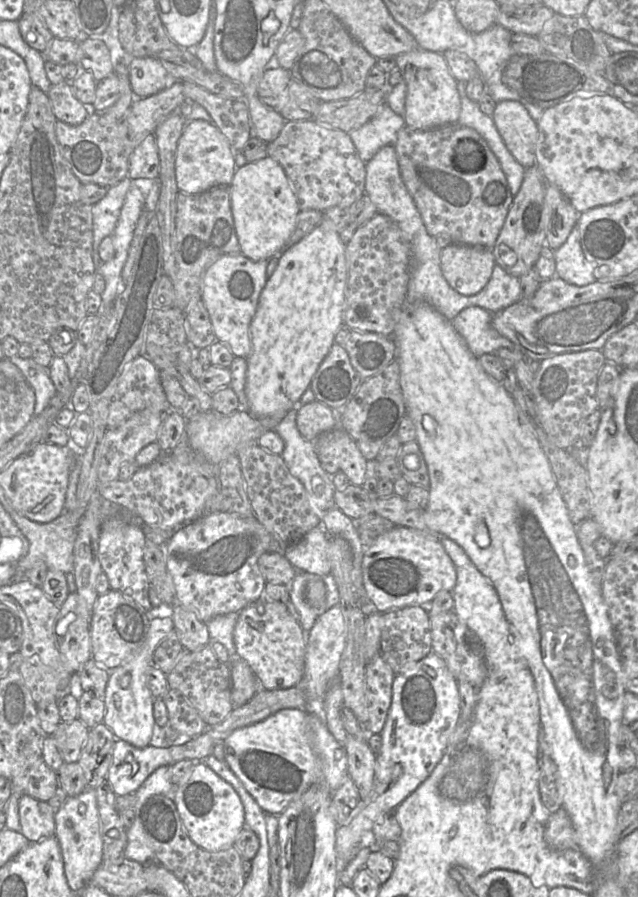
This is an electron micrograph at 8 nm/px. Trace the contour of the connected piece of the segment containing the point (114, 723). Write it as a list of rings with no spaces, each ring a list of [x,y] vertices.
[[[171,617],[151,619],[147,637],[139,649],[124,663],[115,668],[106,669],[109,673],[109,680],[104,698],[106,713],[103,724],[113,732],[117,739],[122,739],[137,748],[149,746],[153,738],[156,725],[153,716],[154,696],[147,685],[147,671],[153,666],[155,648],[172,630],[174,630],[174,624]]]

